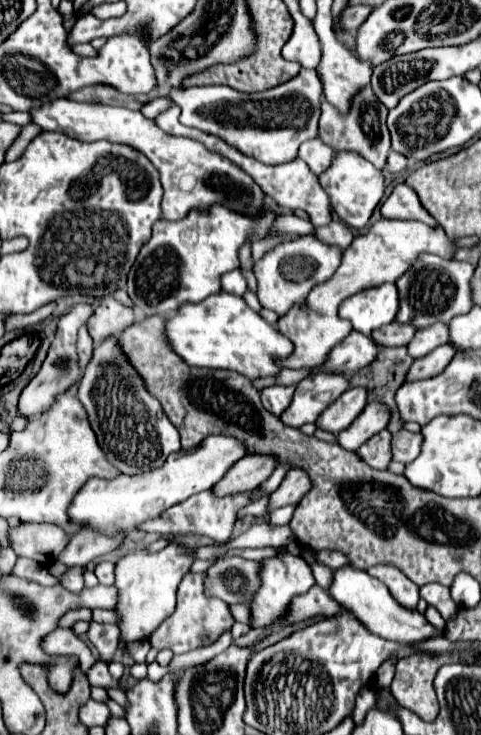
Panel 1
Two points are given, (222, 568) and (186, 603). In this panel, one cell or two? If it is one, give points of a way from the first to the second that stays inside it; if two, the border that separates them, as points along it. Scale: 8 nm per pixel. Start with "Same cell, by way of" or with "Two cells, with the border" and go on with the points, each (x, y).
Two cells, with the border (203, 573), (204, 594), (207, 595), (208, 598), (217, 598), (221, 601), (225, 601), (225, 603), (228, 604)

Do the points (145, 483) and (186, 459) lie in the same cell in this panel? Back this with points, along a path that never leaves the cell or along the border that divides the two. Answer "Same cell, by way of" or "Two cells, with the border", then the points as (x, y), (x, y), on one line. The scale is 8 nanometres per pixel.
Same cell, by way of (166, 487)

